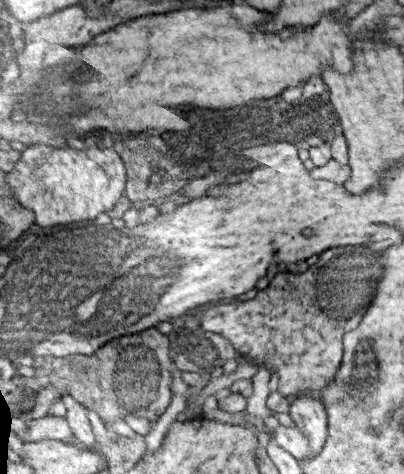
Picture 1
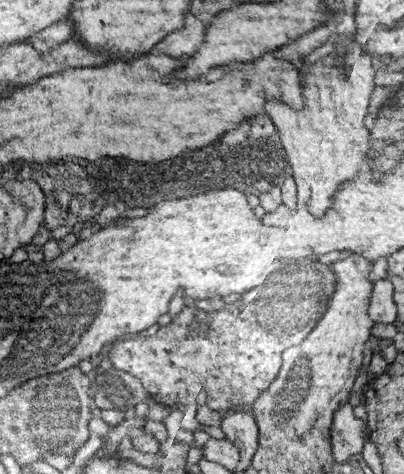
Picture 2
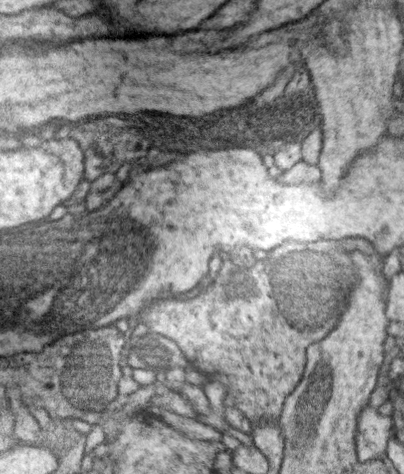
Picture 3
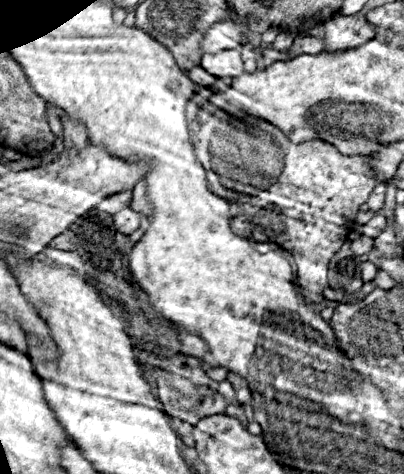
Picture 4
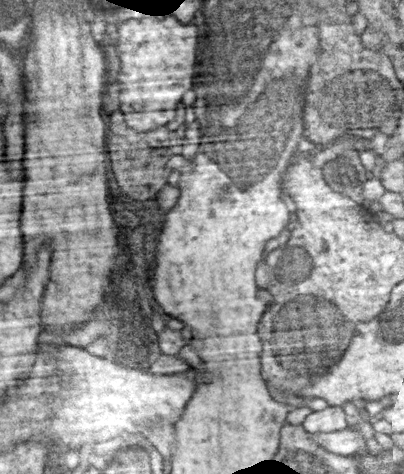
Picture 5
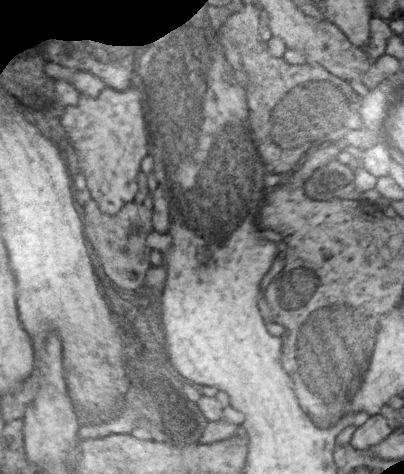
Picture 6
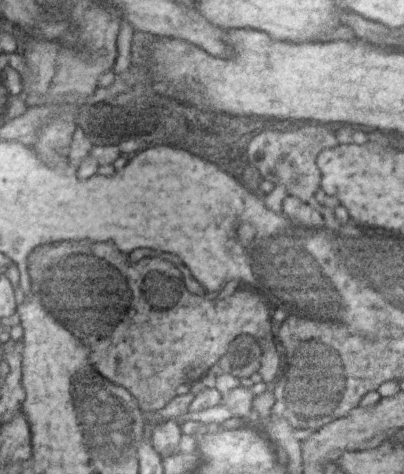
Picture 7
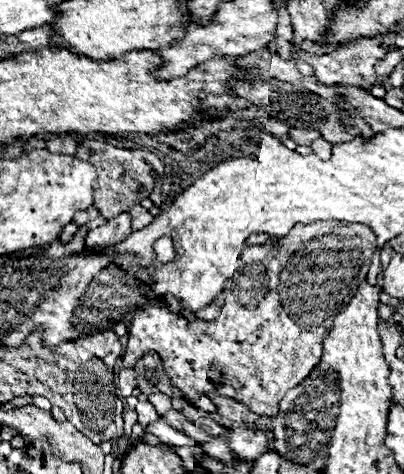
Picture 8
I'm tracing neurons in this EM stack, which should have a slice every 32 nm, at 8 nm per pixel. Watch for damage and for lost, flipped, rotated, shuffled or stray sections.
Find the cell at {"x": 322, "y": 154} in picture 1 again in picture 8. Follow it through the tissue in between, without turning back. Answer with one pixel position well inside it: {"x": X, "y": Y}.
{"x": 302, "y": 137}

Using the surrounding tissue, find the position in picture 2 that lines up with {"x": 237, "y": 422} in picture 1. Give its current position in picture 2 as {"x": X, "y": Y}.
{"x": 151, "y": 464}

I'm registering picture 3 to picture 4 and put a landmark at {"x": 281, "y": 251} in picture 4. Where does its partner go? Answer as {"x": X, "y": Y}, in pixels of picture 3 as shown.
{"x": 204, "y": 285}

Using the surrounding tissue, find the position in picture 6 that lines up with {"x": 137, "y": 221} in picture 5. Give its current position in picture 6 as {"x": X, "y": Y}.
{"x": 135, "y": 309}

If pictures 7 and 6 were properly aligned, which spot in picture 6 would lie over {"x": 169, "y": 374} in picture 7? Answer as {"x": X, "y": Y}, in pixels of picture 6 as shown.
{"x": 381, "y": 231}

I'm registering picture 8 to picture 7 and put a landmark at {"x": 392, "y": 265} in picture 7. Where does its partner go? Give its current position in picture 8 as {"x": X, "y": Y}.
{"x": 14, "y": 288}

